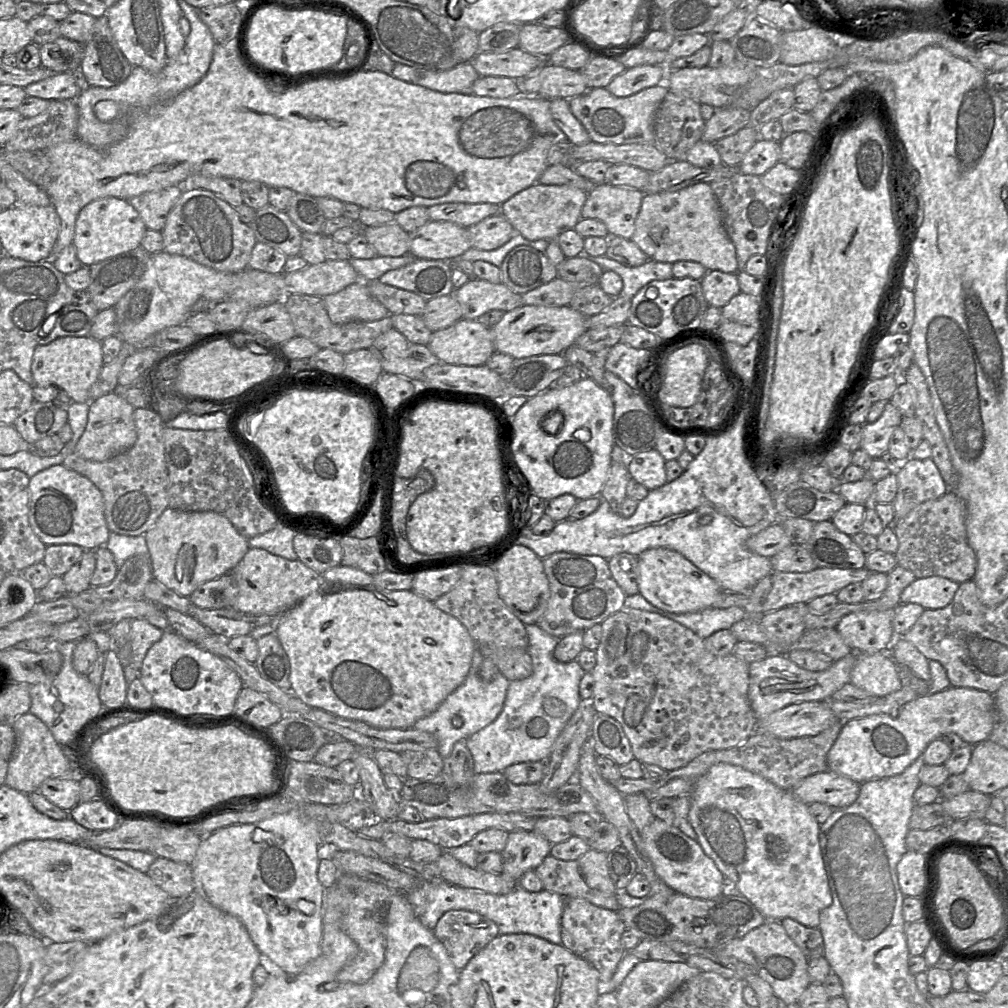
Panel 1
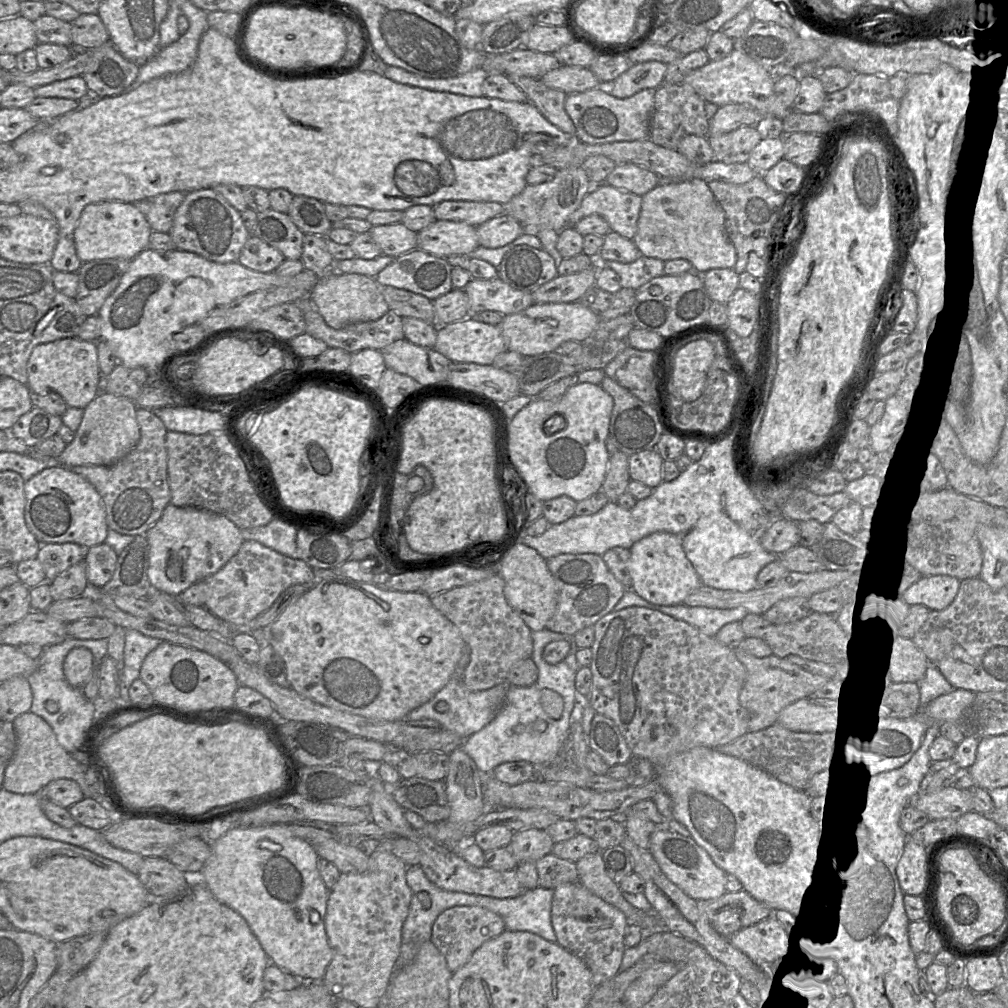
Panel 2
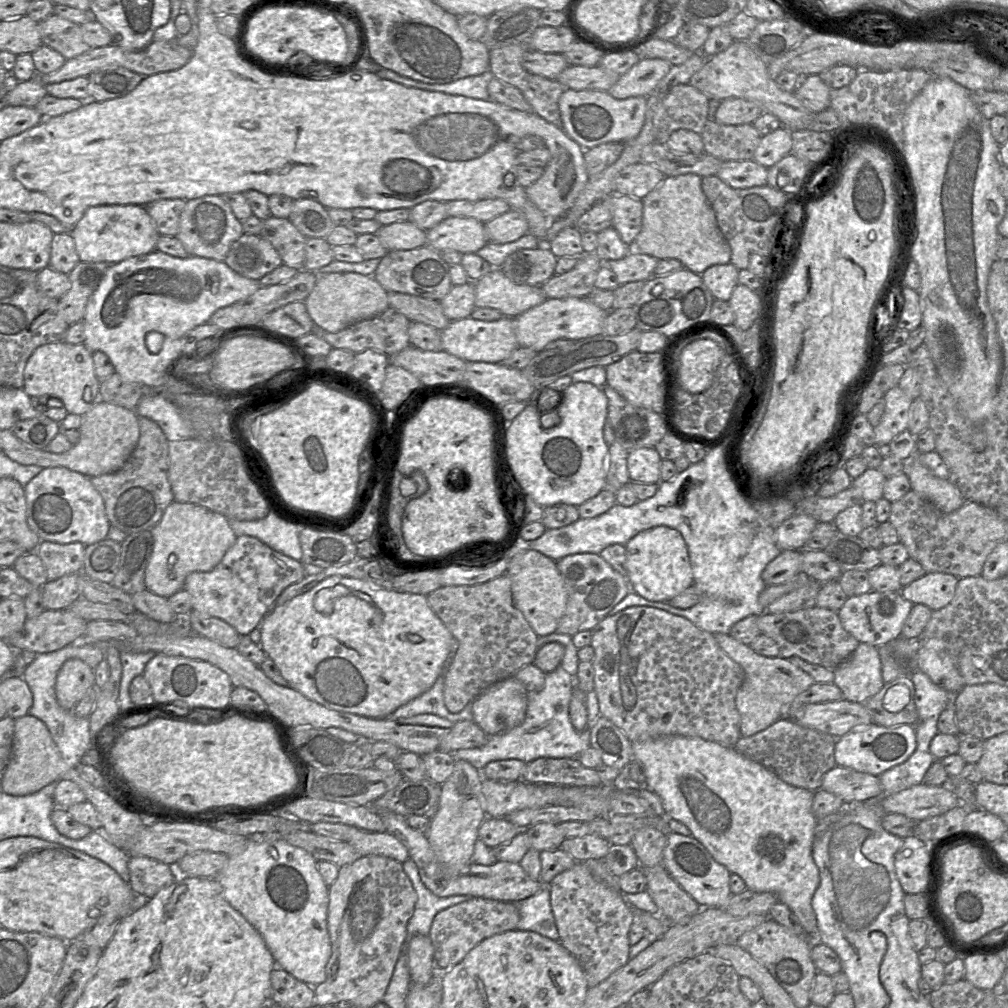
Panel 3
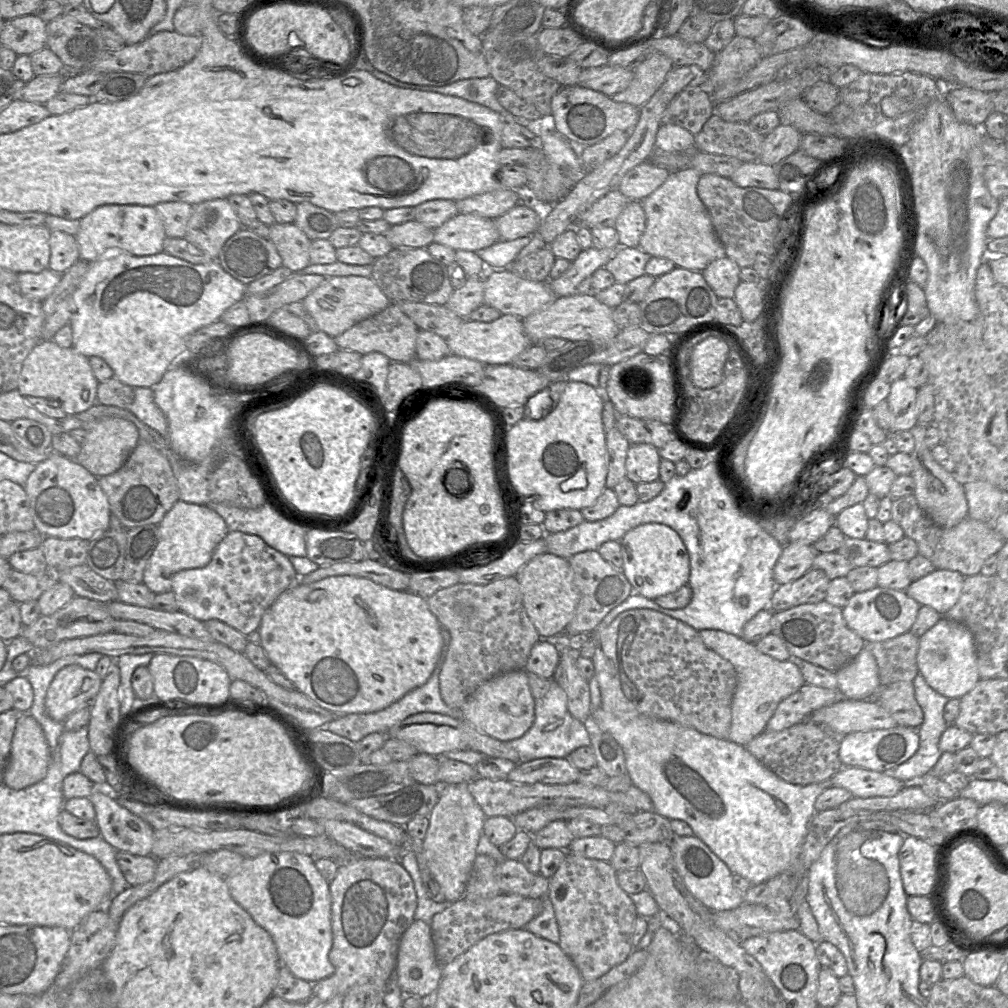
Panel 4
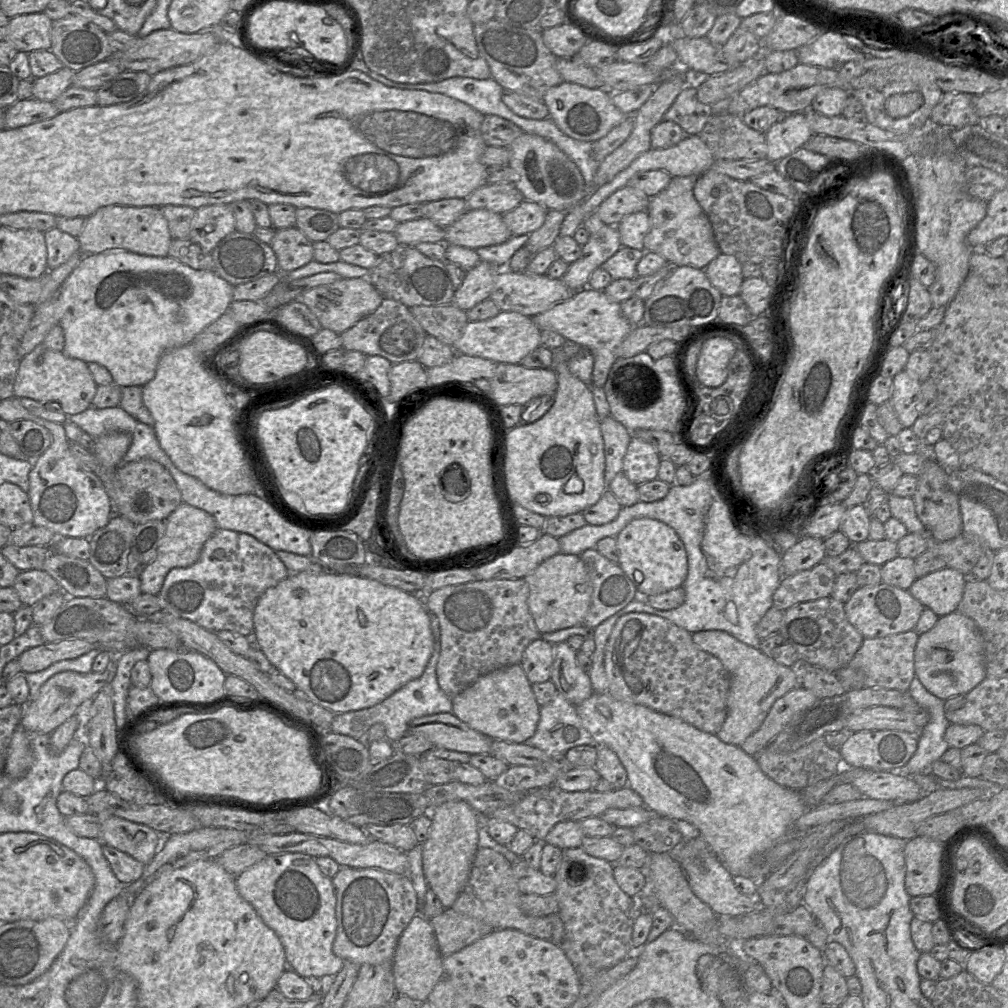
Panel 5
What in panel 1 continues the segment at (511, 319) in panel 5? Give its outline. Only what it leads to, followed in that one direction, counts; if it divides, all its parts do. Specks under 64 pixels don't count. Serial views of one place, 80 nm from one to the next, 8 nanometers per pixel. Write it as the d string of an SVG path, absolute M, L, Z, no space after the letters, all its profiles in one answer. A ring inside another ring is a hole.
M464 318L433 332L427 346L439 361L459 366L485 365L496 351L491 329Z

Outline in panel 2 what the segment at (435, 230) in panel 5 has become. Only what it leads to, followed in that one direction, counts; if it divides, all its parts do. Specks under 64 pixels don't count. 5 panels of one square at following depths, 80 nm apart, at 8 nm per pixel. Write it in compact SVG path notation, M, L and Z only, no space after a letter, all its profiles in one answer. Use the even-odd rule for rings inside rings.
M402 222L372 225L369 233L385 255L398 257L417 248L417 233Z

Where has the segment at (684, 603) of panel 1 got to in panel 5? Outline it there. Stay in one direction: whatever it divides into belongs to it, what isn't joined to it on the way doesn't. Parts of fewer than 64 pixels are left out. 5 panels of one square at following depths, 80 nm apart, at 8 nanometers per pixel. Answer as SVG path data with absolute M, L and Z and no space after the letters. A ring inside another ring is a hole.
M651 519L632 520L615 537L618 564L637 589L637 597L658 595L683 586L688 574L688 558L684 543L674 529Z

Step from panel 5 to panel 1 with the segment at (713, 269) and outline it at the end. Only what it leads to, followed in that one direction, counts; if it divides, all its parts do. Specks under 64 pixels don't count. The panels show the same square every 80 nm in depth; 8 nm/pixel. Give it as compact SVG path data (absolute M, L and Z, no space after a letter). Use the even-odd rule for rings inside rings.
M707 271L700 281L709 306L722 308L733 296L741 292L736 273Z

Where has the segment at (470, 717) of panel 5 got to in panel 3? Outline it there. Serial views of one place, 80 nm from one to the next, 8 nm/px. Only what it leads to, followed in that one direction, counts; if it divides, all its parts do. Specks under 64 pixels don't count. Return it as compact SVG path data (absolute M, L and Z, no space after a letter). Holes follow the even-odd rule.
M515 676L496 682L471 702L473 722L487 735L510 731L525 719L527 694Z

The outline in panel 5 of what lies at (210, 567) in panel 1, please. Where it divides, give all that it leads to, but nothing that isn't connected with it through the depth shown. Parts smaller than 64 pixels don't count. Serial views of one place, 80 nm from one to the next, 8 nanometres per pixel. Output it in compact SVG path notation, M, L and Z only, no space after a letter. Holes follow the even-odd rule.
M181 503L166 519L166 531L153 561L144 569L139 580L143 594L158 595L164 580L173 568L187 568L196 563L205 542L218 529L215 518L204 510Z

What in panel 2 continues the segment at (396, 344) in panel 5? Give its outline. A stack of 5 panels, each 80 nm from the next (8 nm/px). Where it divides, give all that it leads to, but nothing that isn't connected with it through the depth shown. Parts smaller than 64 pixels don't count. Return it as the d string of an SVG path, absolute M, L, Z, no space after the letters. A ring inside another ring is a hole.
M309 295L295 303L302 311L306 324L305 332L323 341L329 348L340 348L349 353L355 353L363 349L382 350L391 343L404 339L403 318L393 310L389 310L384 316L375 321L358 322L340 329L333 329L327 325Z

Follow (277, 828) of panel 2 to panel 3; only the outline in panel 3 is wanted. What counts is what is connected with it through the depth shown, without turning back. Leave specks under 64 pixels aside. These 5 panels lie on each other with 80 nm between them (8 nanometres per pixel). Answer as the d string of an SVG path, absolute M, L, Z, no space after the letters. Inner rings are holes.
M253 833L252 835L247 836L250 837L247 849L241 854L229 856L227 865L214 878L217 879L217 881L222 886L224 897L228 903L236 910L238 910L261 934L274 960L276 961L277 966L283 968L298 980L303 981L310 986L316 986L326 980L326 966L332 954L327 920L329 906L329 887L326 885L323 877L321 876L317 868L317 861L313 855L302 848L289 844L280 837L282 836L281 834Z

